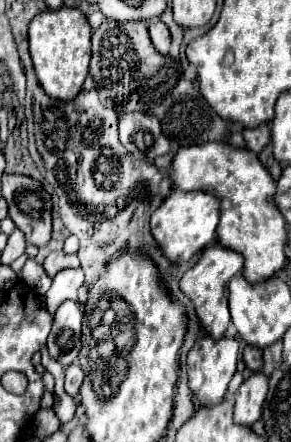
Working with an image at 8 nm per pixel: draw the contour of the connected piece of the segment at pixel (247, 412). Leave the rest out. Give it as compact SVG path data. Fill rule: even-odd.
M260 372L252 374L234 392L234 422L240 426L250 426L262 416L262 406L266 400L268 378Z

